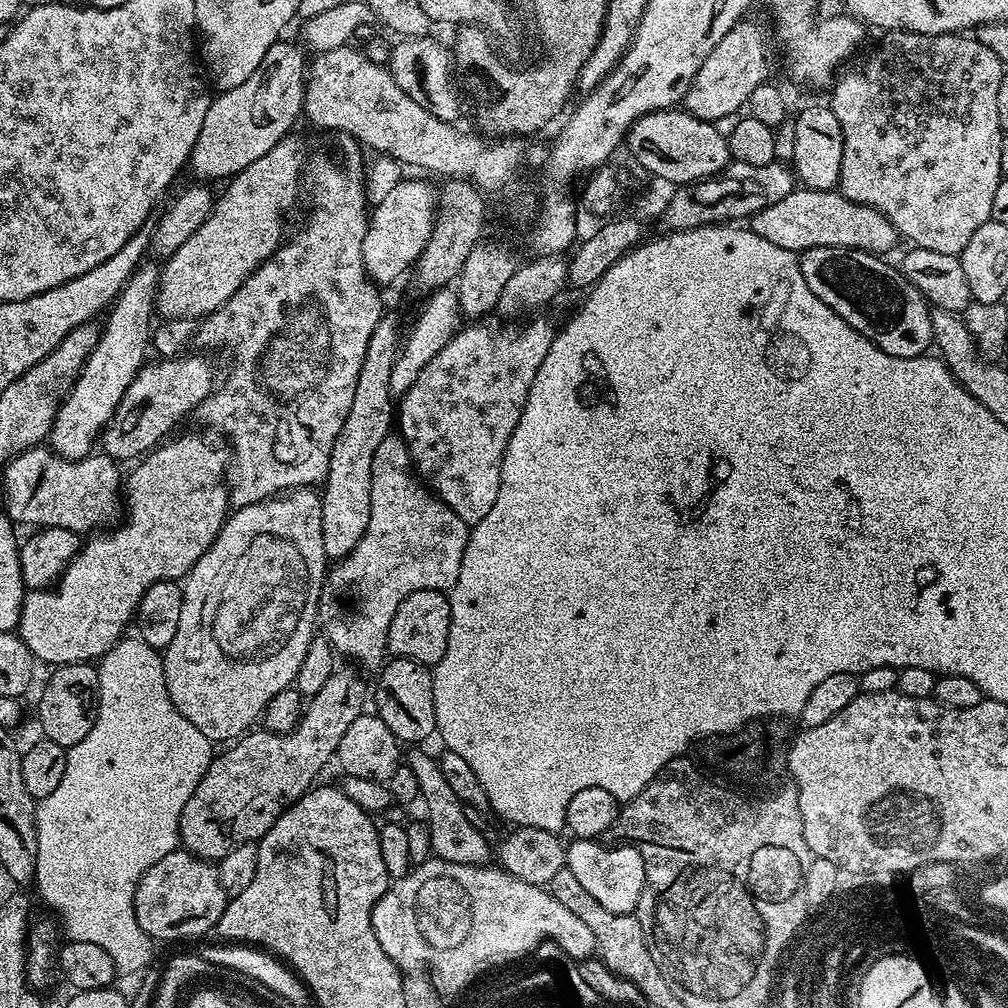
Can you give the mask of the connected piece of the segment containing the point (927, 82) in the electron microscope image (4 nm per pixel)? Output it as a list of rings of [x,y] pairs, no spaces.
[[[889,32],[883,38],[885,40],[877,48],[870,49],[868,57],[857,68],[849,67],[841,71],[830,88],[830,93],[832,92],[830,107],[842,126],[844,139],[842,174],[838,190],[854,202],[877,208],[893,224],[897,233],[903,239],[905,236],[909,240],[907,242],[909,245],[926,250],[938,250],[938,254],[959,256],[966,242],[970,242],[974,230],[978,230],[978,226],[992,219],[994,190],[998,190],[1002,170],[1002,138],[1006,134],[998,122],[998,86],[1002,86],[1002,74],[1006,66],[998,58],[998,54],[994,54],[994,50],[982,46],[982,42],[978,42],[972,34],[947,32],[927,36],[917,32]]]

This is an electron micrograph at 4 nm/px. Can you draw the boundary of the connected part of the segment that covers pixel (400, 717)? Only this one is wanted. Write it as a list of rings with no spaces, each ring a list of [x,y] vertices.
[[[392,658],[379,669],[380,681],[374,684],[375,715],[390,726],[396,739],[408,746],[416,746],[428,735],[436,732],[436,715],[434,714],[434,686],[432,673],[425,665],[413,660]]]

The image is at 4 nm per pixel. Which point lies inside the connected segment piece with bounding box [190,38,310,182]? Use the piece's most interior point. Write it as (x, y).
(246, 121)

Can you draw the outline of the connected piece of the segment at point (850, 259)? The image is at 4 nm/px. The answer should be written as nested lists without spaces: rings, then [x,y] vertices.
[[[818,246],[817,248],[807,248],[805,252],[799,253],[800,269],[802,278],[806,278],[806,286],[838,314],[858,334],[870,338],[874,346],[878,346],[886,354],[897,356],[898,358],[914,358],[923,356],[933,347],[932,338],[932,308],[924,295],[916,289],[899,267],[891,268],[887,264],[887,259],[871,252],[860,252],[856,248],[831,248],[830,246]]]

